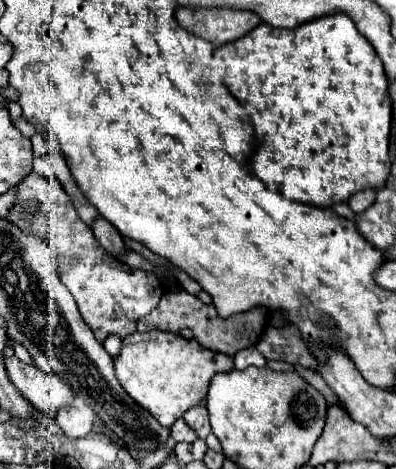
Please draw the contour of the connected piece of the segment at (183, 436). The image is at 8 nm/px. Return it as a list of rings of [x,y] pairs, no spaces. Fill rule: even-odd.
[[[176,420],[172,424],[172,438],[176,442],[194,442],[196,440],[196,434],[184,424],[184,420]]]

